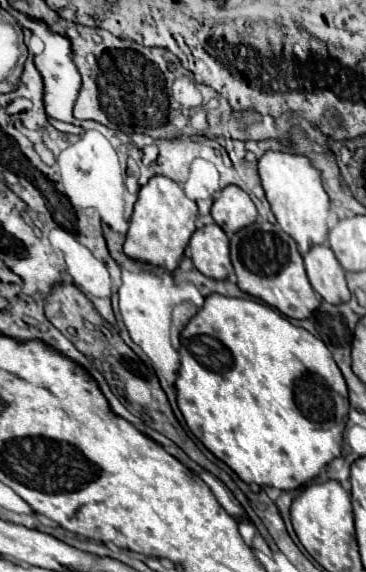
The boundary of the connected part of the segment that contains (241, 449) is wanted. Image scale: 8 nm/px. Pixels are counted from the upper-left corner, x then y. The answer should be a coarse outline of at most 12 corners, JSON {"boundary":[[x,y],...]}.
{"boundary":[[210,294],[178,408],[246,484],[342,454],[348,388],[268,304]]}

